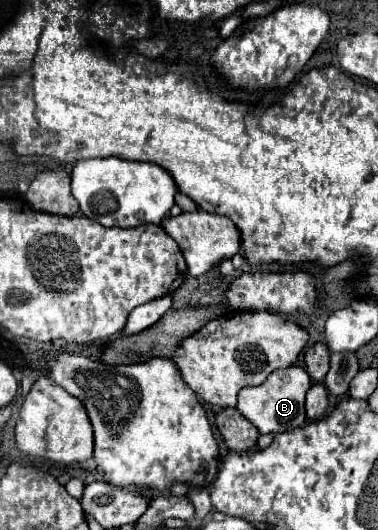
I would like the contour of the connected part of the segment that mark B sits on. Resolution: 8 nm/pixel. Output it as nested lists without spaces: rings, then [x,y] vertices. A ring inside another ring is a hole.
[[[289,366],[269,374],[265,384],[243,388],[239,392],[237,410],[259,430],[259,434],[281,434],[305,424],[305,394],[311,388],[311,378],[301,366]]]

